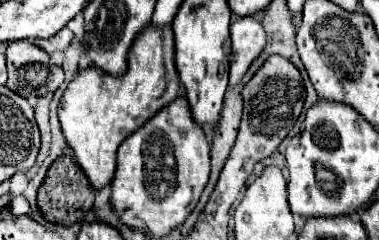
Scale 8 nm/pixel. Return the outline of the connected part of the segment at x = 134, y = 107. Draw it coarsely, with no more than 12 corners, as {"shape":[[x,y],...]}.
{"shape":[[170,26],[134,40],[124,76],[76,74],[58,116],[94,190],[116,152],[180,94]]}

